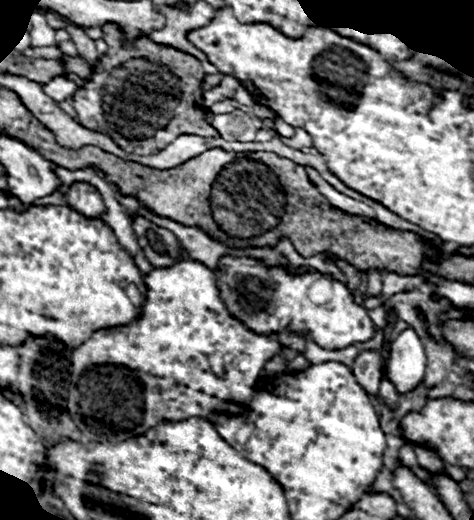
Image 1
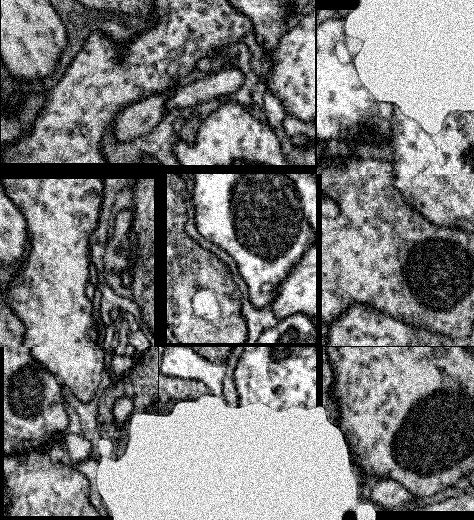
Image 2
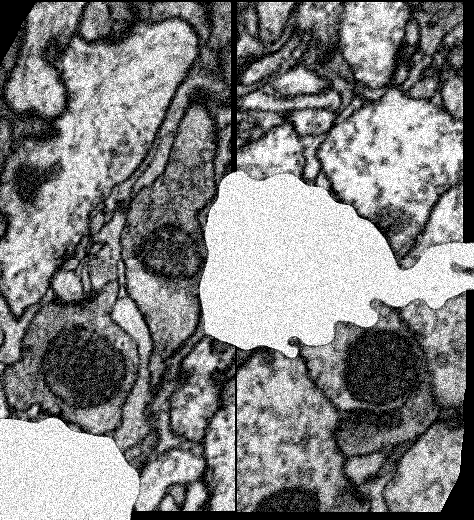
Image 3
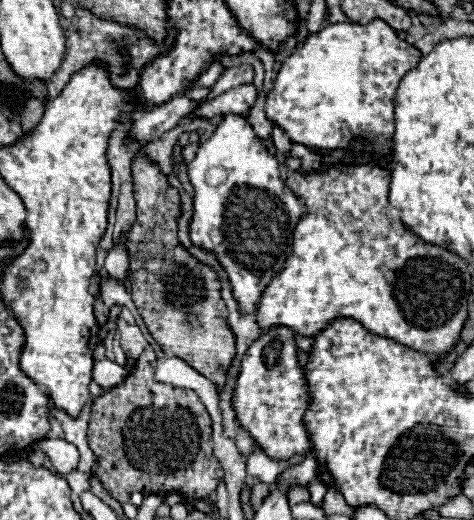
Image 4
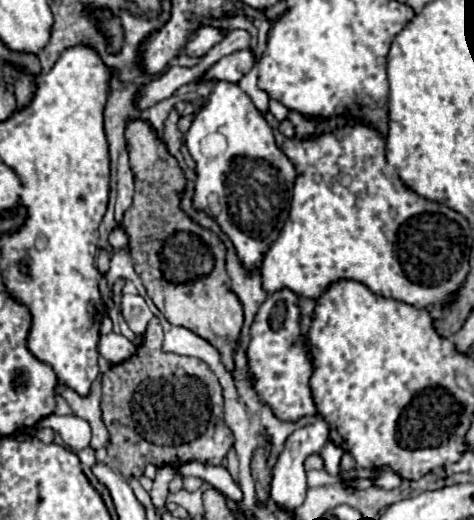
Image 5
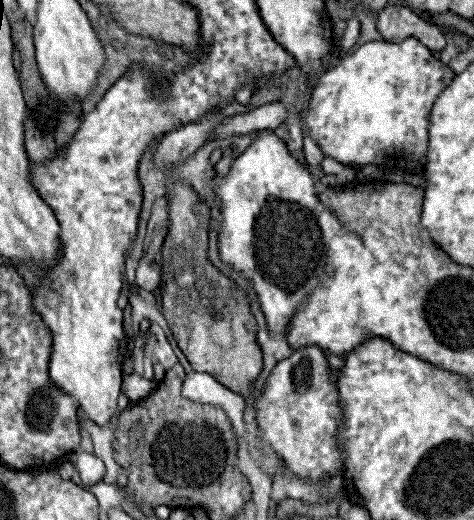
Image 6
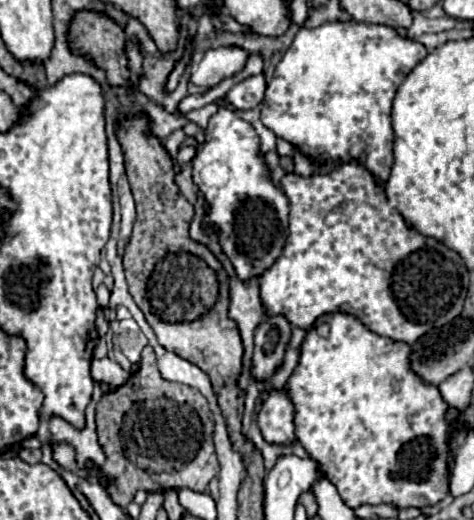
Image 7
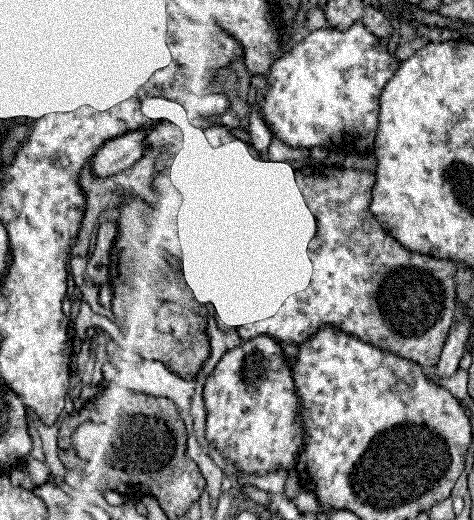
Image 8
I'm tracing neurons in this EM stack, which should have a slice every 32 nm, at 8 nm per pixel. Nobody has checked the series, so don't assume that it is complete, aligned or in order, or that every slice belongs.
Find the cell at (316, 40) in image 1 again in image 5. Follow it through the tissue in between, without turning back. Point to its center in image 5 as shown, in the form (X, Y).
(57, 146)

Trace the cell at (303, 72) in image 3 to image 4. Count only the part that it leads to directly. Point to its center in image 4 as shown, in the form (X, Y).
(209, 78)

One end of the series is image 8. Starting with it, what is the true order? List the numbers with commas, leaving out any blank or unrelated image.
8, 2, 6, 4, 5, 3, 7, 1

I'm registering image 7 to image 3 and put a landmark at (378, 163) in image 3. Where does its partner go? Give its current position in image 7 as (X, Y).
(322, 100)

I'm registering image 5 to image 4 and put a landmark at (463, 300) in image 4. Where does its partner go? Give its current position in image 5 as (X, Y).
(466, 257)

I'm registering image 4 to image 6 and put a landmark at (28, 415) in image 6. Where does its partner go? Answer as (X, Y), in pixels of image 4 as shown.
(0, 404)

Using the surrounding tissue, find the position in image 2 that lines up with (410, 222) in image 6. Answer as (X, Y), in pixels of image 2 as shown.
(383, 185)

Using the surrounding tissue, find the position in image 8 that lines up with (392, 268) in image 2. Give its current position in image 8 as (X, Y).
(363, 292)

